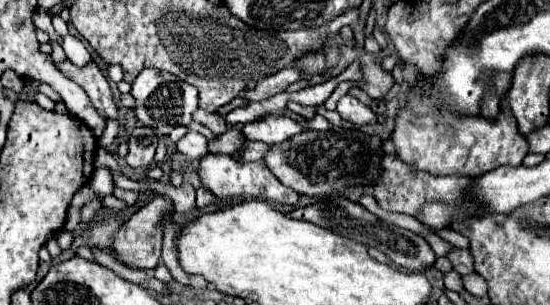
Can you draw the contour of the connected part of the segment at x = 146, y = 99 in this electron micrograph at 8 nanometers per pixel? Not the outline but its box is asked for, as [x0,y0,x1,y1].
[130,69,198,135]

